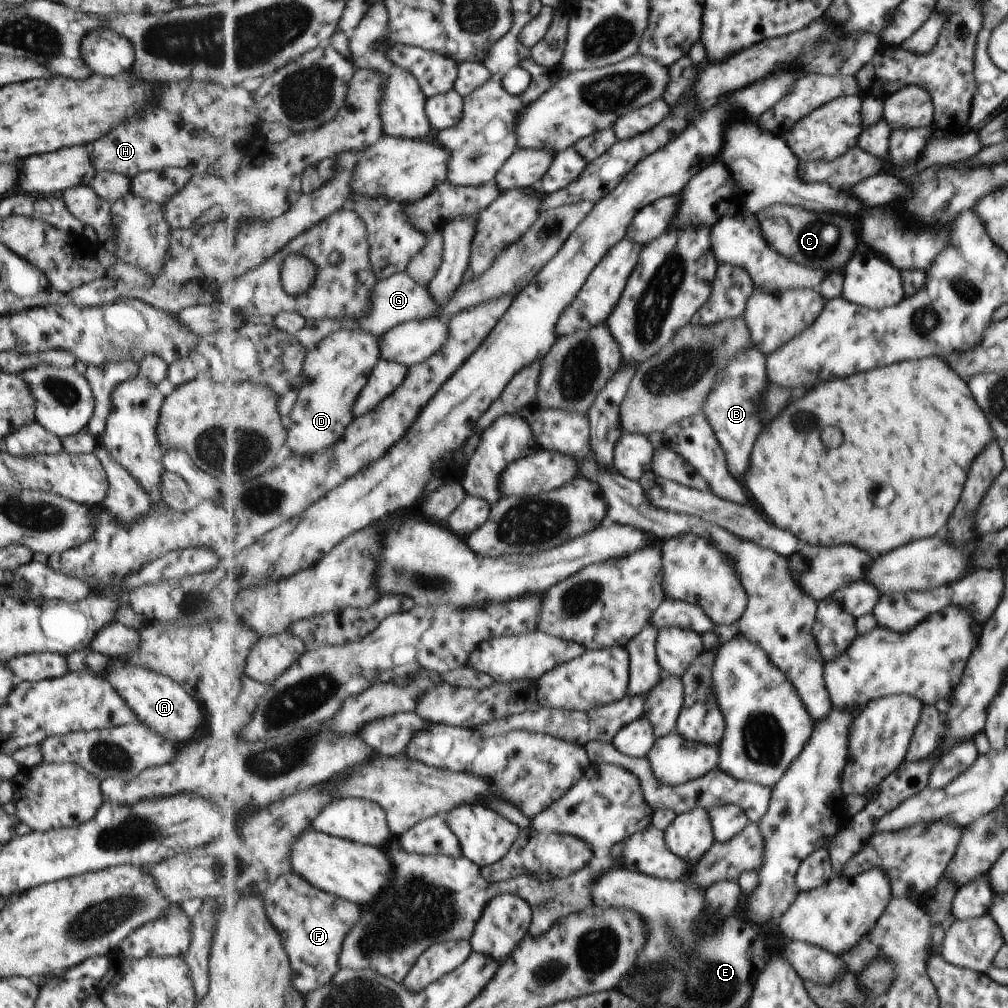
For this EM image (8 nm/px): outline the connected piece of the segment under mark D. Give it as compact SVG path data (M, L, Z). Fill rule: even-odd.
M359 328L341 329L324 338L304 362L303 382L297 404L290 414L288 436L293 455L311 456L344 438L355 419L354 406L381 360L379 337Z

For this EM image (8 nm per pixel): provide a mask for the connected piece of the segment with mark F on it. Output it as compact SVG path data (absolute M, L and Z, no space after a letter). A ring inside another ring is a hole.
M297 873L280 876L263 899L269 920L280 931L292 961L292 985L303 996L332 982L340 971L344 940L361 920L361 908L344 898L325 892Z

